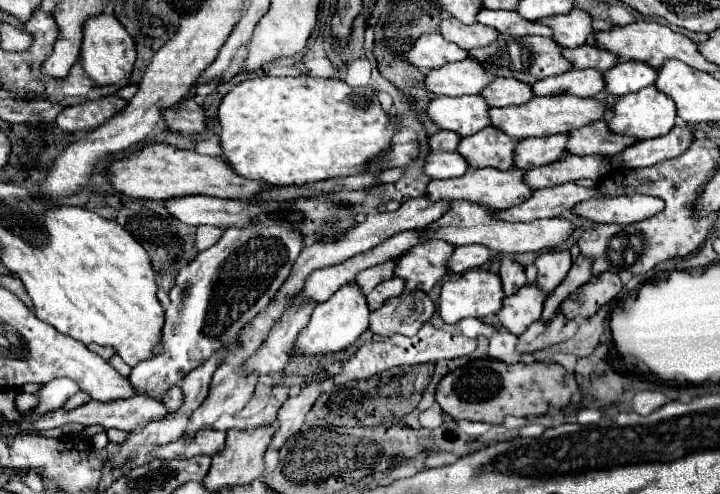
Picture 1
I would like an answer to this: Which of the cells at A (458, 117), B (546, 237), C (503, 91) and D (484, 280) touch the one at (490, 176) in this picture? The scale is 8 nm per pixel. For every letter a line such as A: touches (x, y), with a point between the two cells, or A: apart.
A: apart
B: touches (473, 203)
C: apart
D: apart

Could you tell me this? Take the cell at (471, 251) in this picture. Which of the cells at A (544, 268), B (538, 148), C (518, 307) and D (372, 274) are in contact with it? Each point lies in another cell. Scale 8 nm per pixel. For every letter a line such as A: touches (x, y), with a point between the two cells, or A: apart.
A: apart
B: apart
C: apart
D: apart

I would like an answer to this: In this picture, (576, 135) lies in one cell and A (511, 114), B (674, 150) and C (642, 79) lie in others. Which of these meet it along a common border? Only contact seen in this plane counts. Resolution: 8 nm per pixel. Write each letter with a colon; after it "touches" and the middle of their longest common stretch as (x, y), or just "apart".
A: touches (583, 124)
B: touches (622, 149)
C: apart

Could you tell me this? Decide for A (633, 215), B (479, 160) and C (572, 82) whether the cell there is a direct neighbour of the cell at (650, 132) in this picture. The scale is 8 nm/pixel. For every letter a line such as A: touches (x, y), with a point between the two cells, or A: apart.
A: apart
B: apart
C: apart

